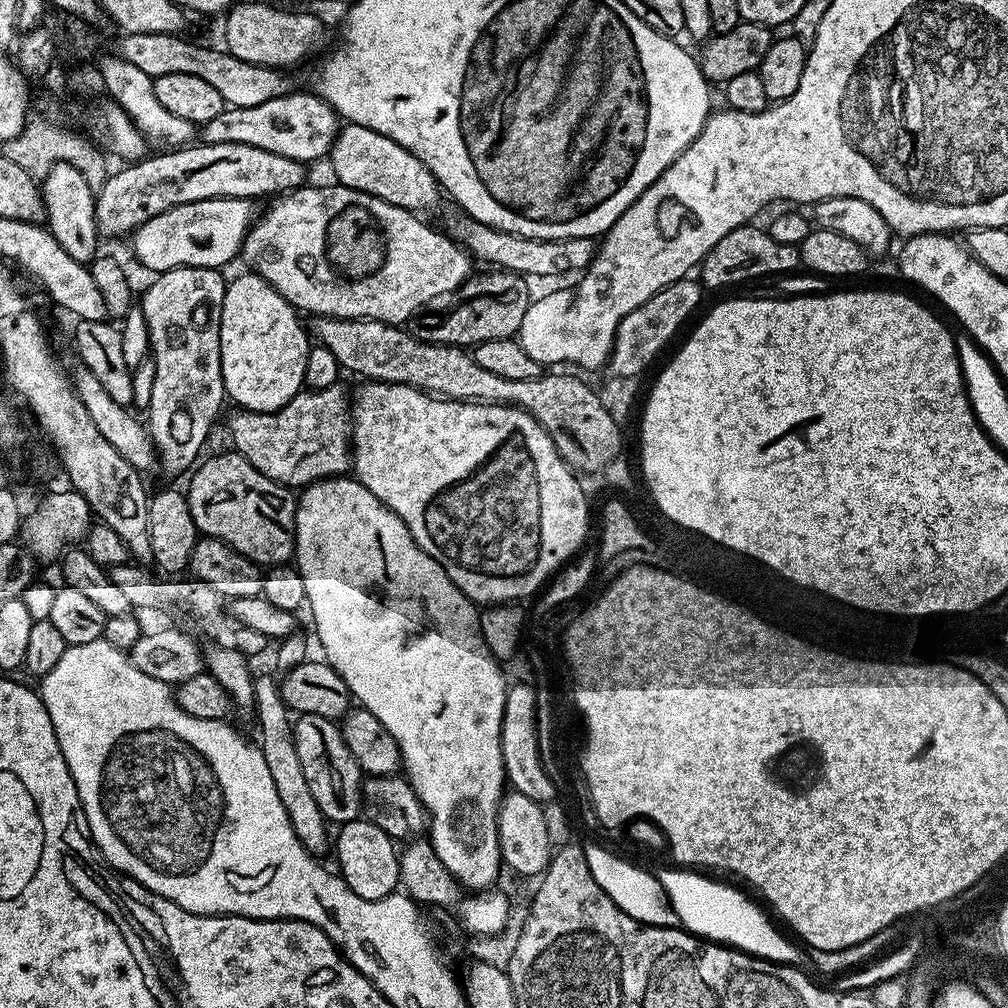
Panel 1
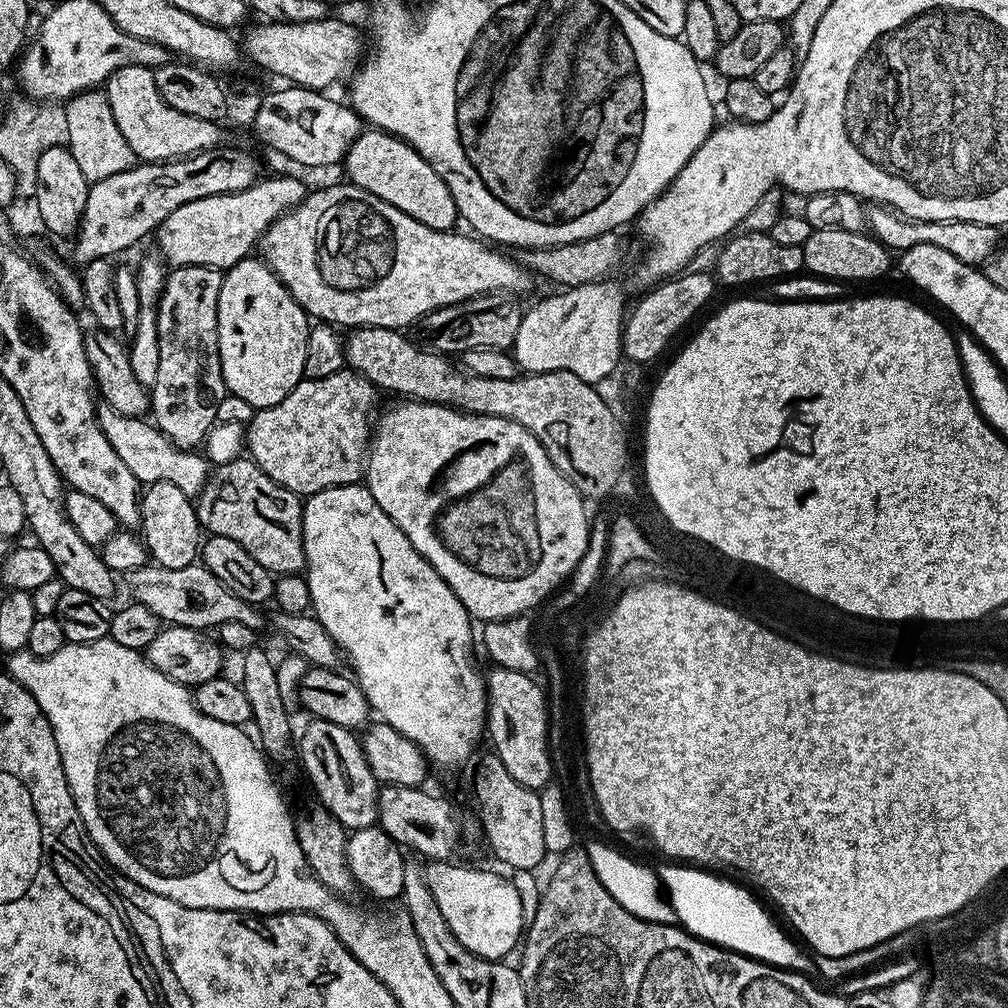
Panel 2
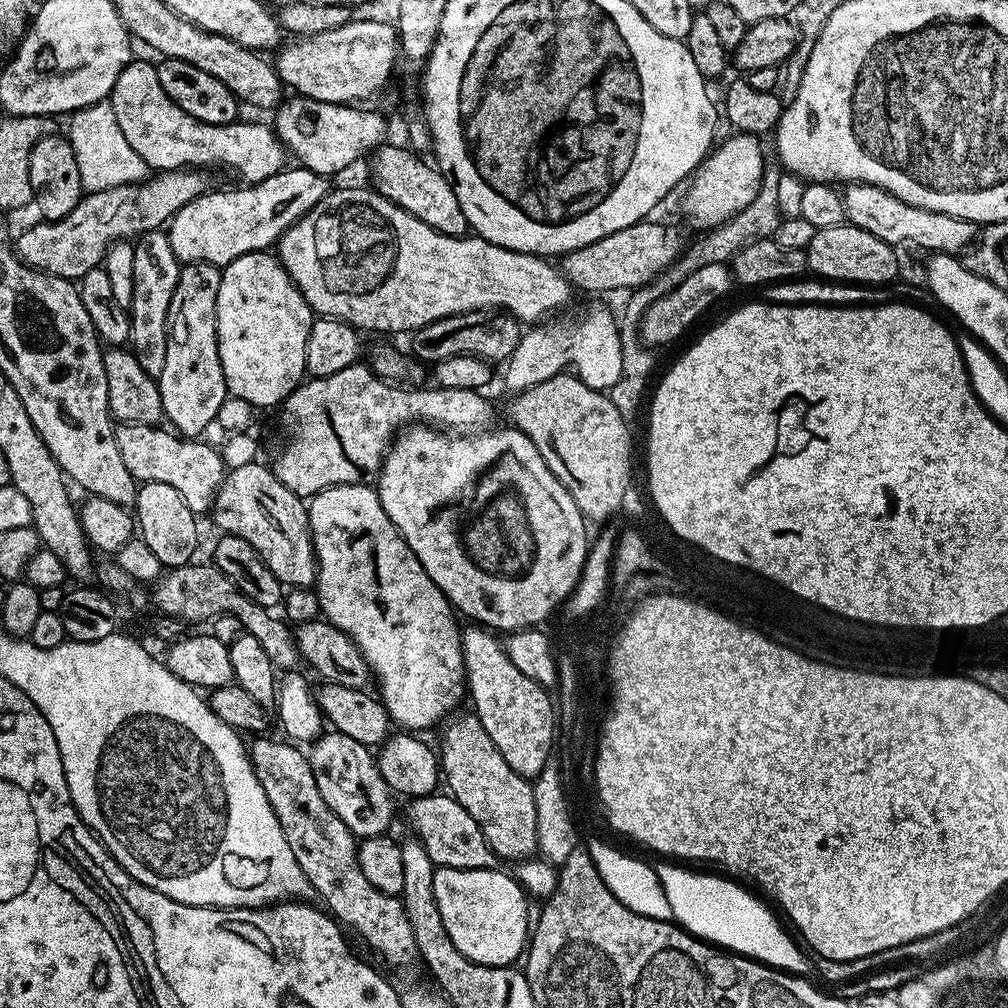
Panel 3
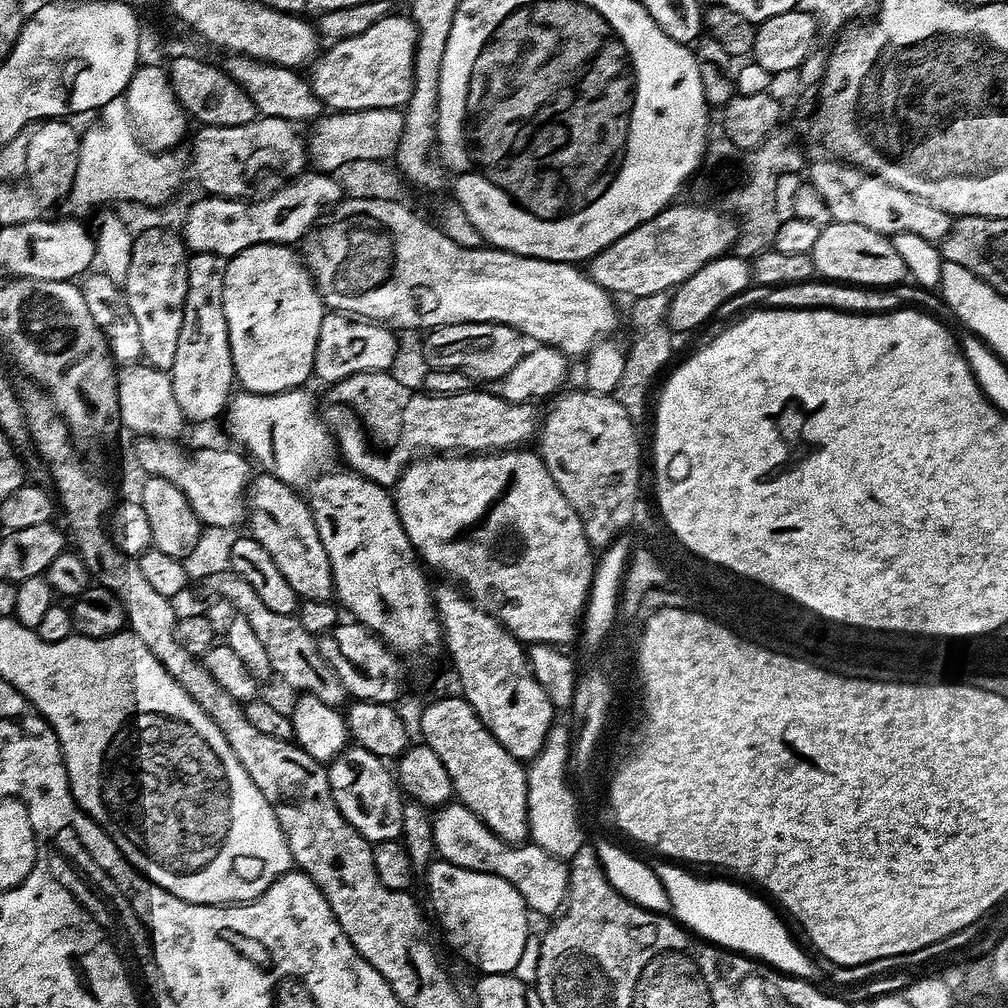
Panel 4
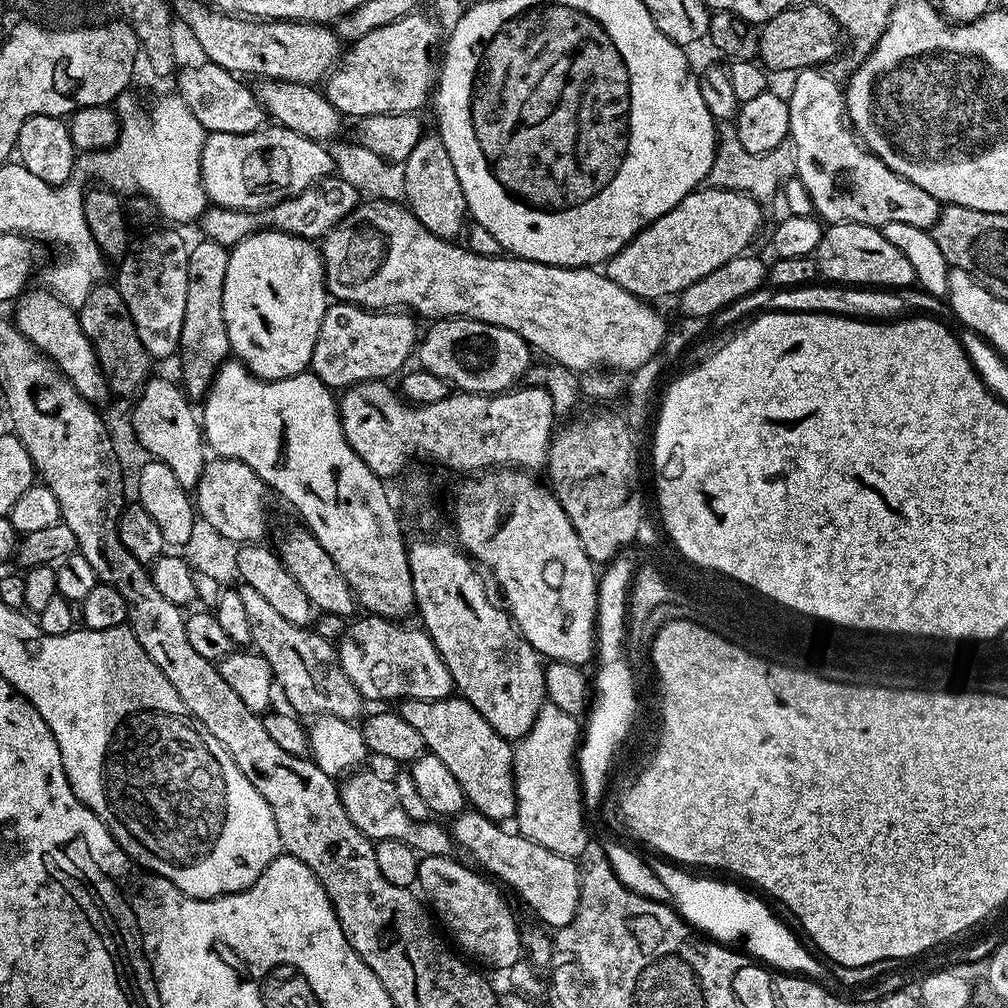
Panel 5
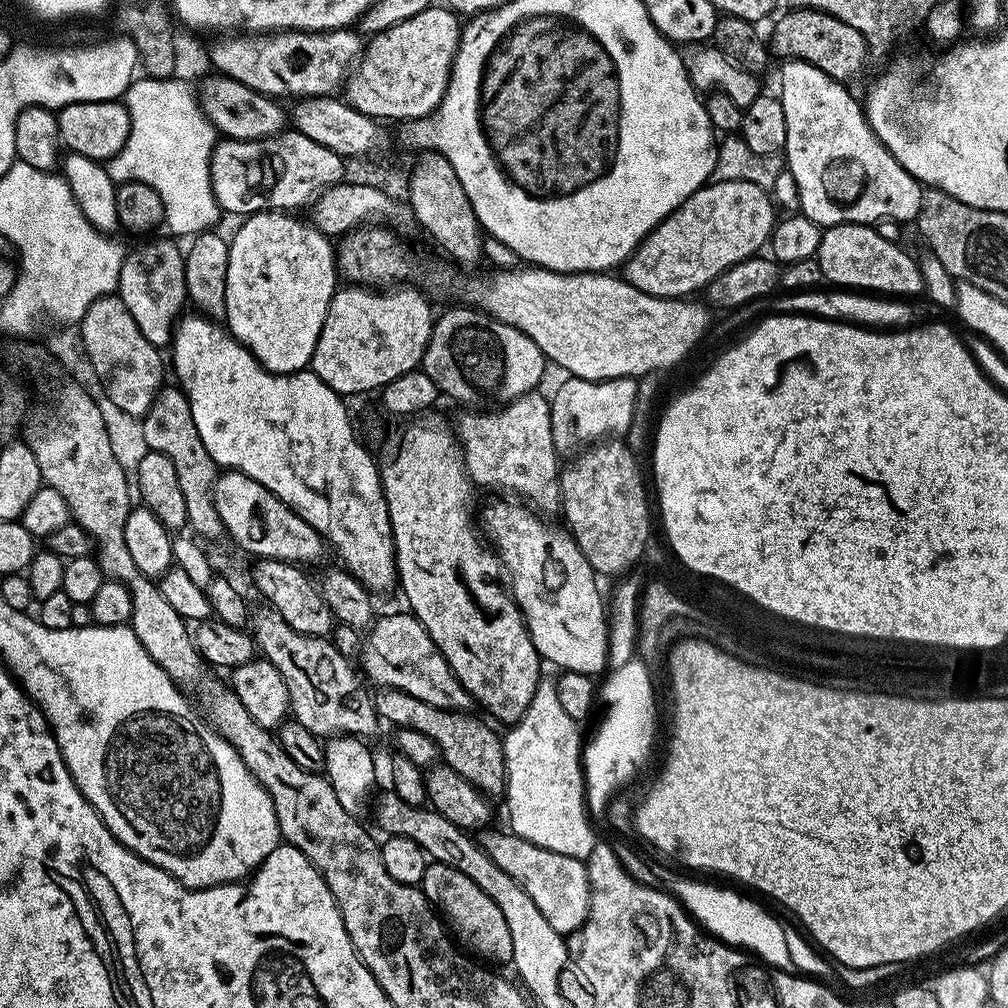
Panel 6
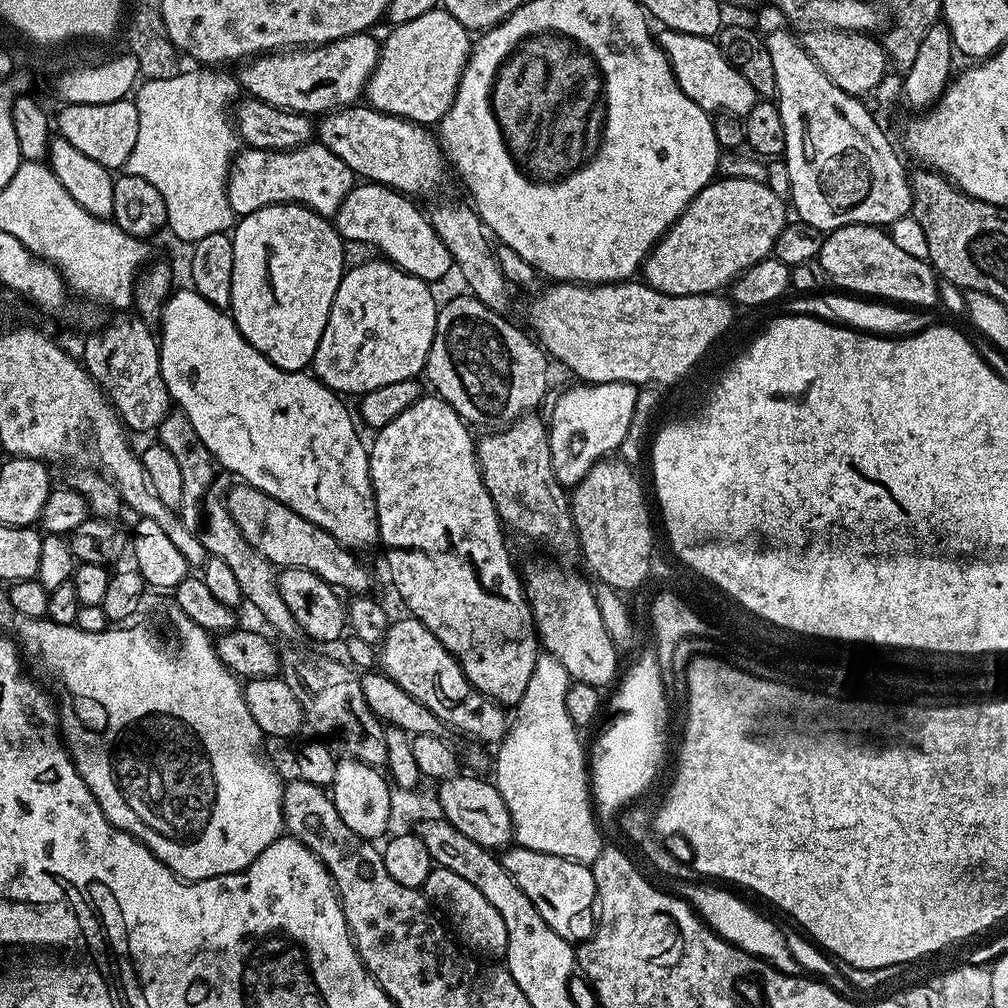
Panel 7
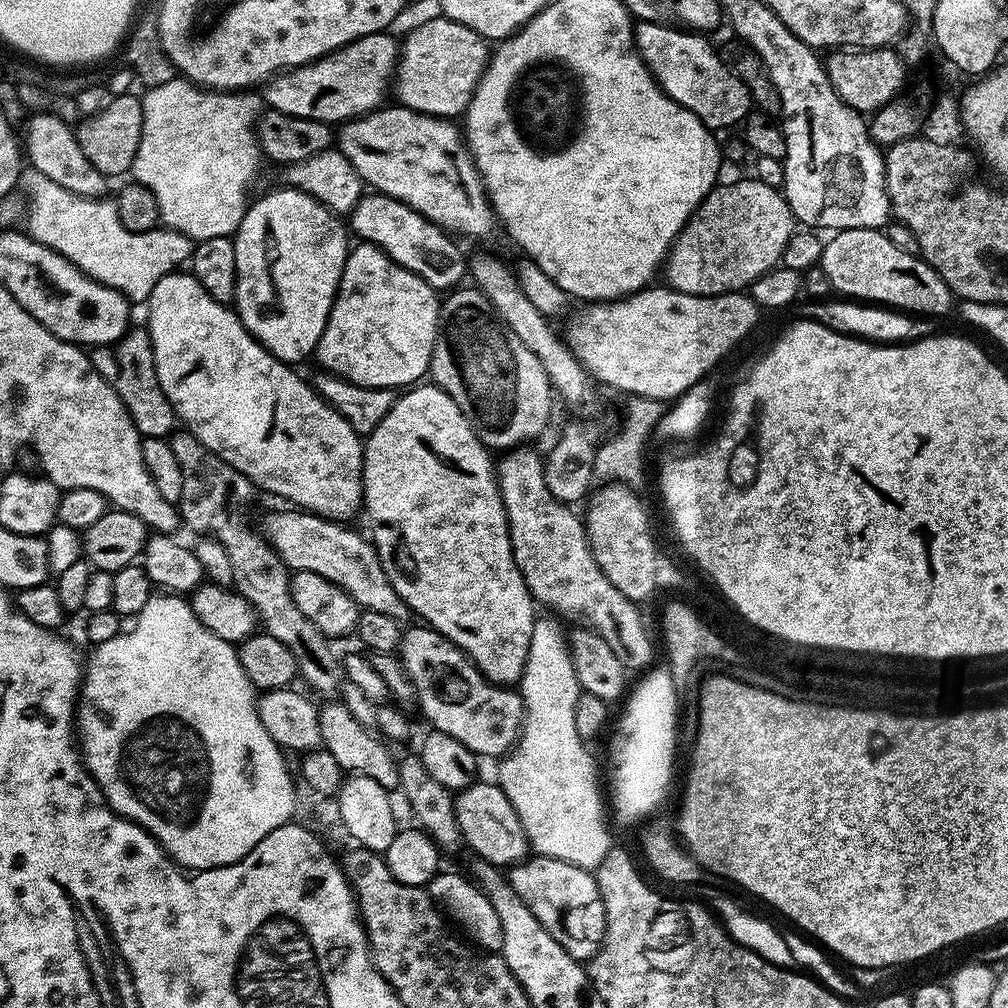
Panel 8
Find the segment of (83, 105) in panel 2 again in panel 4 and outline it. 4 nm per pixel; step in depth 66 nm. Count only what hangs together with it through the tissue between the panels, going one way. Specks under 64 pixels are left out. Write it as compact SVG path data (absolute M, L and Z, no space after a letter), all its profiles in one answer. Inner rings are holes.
M121 94L119 96L115 96L100 109L101 118L96 126L90 127L87 131L84 130L81 133L80 138L80 146L79 146L79 162L78 162L78 170L75 172L75 182L72 187L70 196L72 200L73 206L80 212L86 212L90 208L94 207L96 204L102 204L104 202L112 202L114 200L129 200L132 204L164 204L168 199L171 198L172 195L175 194L176 191L179 190L180 187L184 184L184 160L186 164L186 156L183 151L173 150L170 152L151 152L147 148L142 147L142 145L138 142L138 138L134 134L134 130L130 126L129 122L129 111L126 110L126 102L124 96Z

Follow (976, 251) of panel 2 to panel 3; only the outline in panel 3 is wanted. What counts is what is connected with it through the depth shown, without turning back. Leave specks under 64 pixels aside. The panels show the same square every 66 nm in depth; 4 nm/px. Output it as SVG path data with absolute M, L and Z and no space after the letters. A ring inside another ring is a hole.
M849 183L843 189L844 215L847 223L855 228L874 234L874 238L882 238L882 242L893 246L913 244L916 248L925 248L925 253L946 252L960 254L978 235L977 225L970 220L963 220L950 214L938 214L934 210L922 210L918 206L910 206L906 201L894 198L881 188L869 184Z

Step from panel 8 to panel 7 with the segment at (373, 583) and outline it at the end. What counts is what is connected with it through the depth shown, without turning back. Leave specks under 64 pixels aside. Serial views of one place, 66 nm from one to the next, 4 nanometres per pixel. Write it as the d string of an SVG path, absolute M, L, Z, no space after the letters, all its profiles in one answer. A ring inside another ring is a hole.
M243 482L237 485L237 488L226 492L228 513L234 518L242 538L246 538L246 542L250 542L250 546L254 546L254 550L258 550L258 554L266 557L277 569L300 567L313 571L336 590L345 588L348 594L368 594L373 591L371 570L360 561L363 559L357 553L338 542L338 538L302 518L282 502L270 498L270 494Z

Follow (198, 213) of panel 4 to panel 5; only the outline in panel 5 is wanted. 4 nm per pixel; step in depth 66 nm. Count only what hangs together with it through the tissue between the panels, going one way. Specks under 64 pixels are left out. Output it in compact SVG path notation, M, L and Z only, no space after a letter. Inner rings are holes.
M333 174L324 177L323 180L317 180L302 194L286 198L272 208L245 210L209 206L204 209L202 217L203 235L225 246L234 246L250 234L261 230L289 232L295 236L302 236L305 240L315 241L317 238L327 236L332 231L332 227L342 218L346 218L346 214L353 212L361 200L361 194L356 192L353 186L350 186L342 177Z

